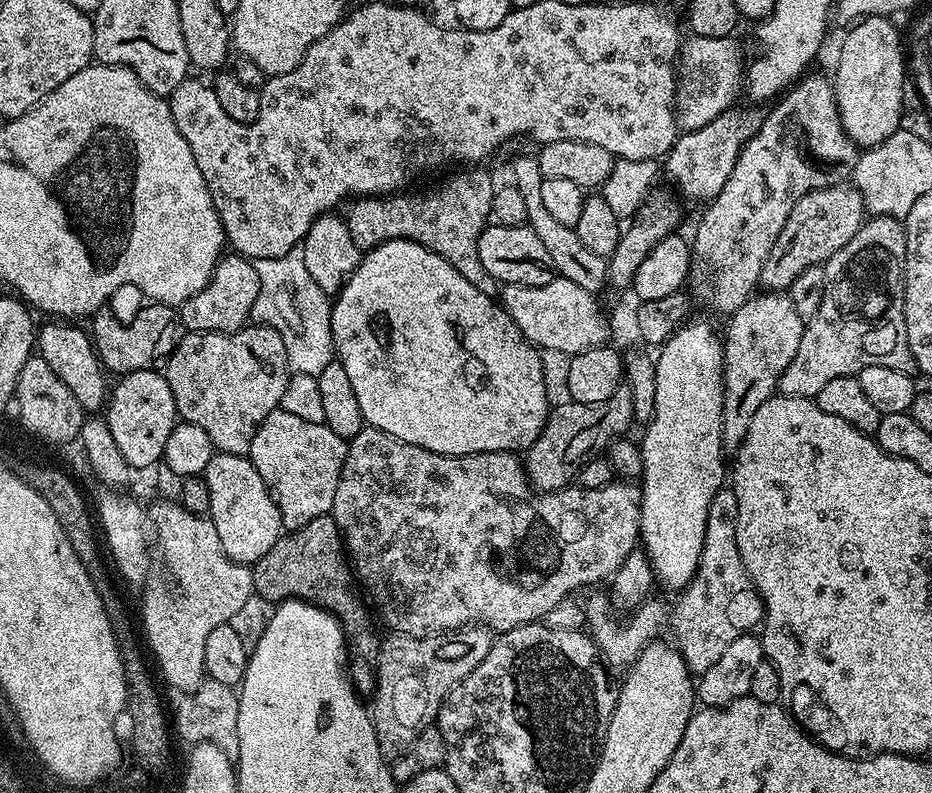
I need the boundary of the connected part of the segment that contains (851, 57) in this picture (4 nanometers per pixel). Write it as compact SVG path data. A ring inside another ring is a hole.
M866 16L847 29L848 37L840 44L840 57L836 60L836 105L844 119L844 133L861 149L881 144L890 134L900 131L899 118L906 109L904 80L906 84L906 48L900 45L901 29L887 16Z

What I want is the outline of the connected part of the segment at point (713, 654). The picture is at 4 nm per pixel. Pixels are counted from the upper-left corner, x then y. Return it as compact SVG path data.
M731 486L719 488L710 502L700 561L692 581L677 596L680 597L672 608L672 617L669 618L668 624L676 635L675 647L680 649L680 655L688 663L688 671L693 674L710 670L710 666L718 662L718 658L726 650L726 646L734 642L734 638L749 635L755 629L752 627L755 624L757 627L763 621L766 611L764 601L760 599L760 591L742 562L742 554L738 554L738 498Z

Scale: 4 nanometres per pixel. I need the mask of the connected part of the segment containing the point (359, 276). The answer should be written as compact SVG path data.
M391 240L363 253L360 264L352 271L348 281L340 287L331 301L332 306L332 347L335 359L346 366L346 375L350 377L350 387L358 397L358 407L364 415L367 427L380 428L386 434L426 450L451 456L469 456L475 452L511 452L527 450L538 438L548 421L550 403L548 388L544 385L544 364L540 361L541 353L518 330L512 316L493 297L482 294L478 286L470 286L450 262L434 254L426 246L413 240Z

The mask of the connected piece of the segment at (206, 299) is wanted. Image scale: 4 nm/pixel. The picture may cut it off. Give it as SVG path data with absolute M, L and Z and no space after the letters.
M225 254L220 257L207 286L179 305L180 323L189 332L236 332L252 320L254 298L258 298L259 289L255 263L246 256Z

